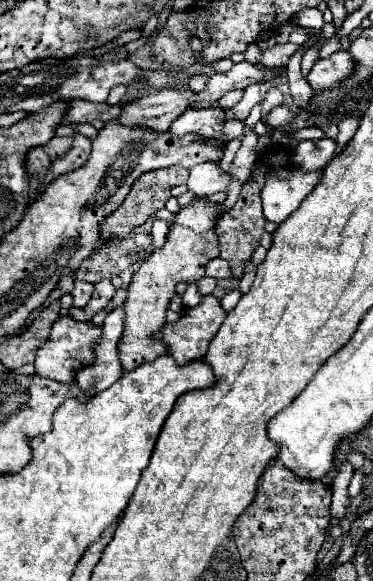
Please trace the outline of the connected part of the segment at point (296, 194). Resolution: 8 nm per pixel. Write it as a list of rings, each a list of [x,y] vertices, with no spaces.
[[[290,166],[268,174],[268,182],[262,190],[264,216],[270,222],[284,222],[320,180],[322,172],[318,170],[302,172]]]

